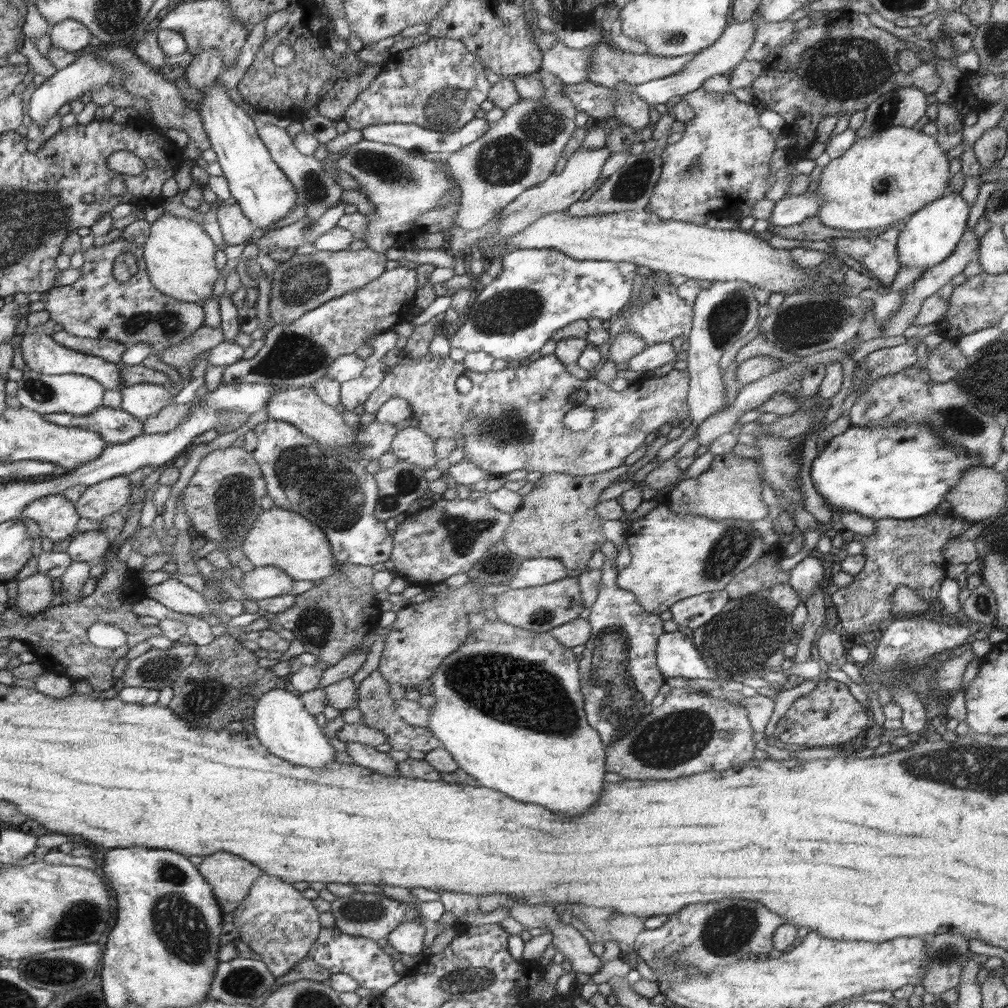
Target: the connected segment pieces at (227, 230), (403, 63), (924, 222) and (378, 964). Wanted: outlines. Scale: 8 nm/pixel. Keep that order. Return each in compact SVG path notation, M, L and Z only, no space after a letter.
M238 203L220 204L216 218L226 246L246 244L251 240L255 227L252 225L252 221L244 216Z
M431 37L426 43L400 51L386 61L378 77L359 92L358 97L346 110L343 120L353 130L364 130L380 124L410 124L428 130L456 132L464 124L469 125L476 116L476 110L484 100L489 100L488 90L493 88L487 80L486 68L481 58L470 51L461 40Z
M950 192L948 196L926 205L917 213L907 218L901 236L897 240L897 255L901 268L930 269L945 261L958 246L964 235L971 207L958 192Z
M335 926L322 930L321 936L317 938L317 942L310 950L310 956L326 967L331 974L349 974L359 986L370 990L376 988L379 994L394 986L402 977L394 970L391 955L386 954L376 940L344 934Z

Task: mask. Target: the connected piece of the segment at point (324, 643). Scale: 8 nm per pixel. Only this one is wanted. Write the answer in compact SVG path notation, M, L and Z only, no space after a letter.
M339 564L337 573L314 582L314 588L296 595L296 604L290 609L270 616L282 628L289 630L304 645L304 650L316 656L319 665L334 666L354 650L363 650L366 639L382 626L382 598L378 598L373 581L378 570L374 566Z

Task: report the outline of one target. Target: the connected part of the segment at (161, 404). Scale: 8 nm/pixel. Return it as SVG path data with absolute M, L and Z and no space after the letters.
M157 383L136 384L122 388L121 409L129 411L136 418L144 421L157 416L166 406L172 405L175 396L164 386Z

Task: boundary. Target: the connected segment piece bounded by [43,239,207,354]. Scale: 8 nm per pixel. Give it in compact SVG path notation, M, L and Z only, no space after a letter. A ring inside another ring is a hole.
M107 240L100 248L90 247L83 253L85 258L80 277L70 285L54 286L44 295L46 311L50 318L60 323L68 334L78 338L108 339L124 342L128 346L145 342L153 346L153 352L161 352L169 346L193 336L206 326L206 310L195 302L182 302L162 294L149 278L143 248L128 240ZM131 252L137 258L138 272L128 281L119 282L112 275L114 258Z

